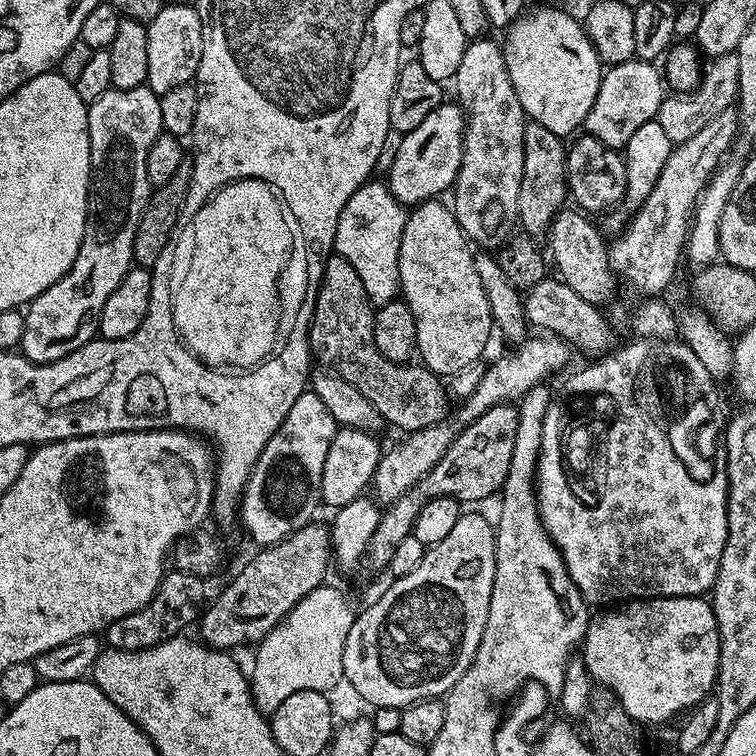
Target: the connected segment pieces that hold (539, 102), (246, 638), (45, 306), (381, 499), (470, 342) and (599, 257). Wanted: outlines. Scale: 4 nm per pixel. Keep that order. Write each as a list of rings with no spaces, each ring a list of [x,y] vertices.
[[[536,8],[533,12],[528,10],[517,16],[508,25],[506,35],[508,37],[502,40],[506,70],[510,74],[514,94],[518,94],[518,102],[522,102],[525,117],[531,123],[546,126],[546,130],[562,138],[579,133],[583,129],[586,114],[590,114],[590,106],[594,106],[602,75],[601,58],[596,53],[585,25],[560,8]]]
[[[319,522],[308,524],[302,530],[290,534],[282,542],[270,544],[259,549],[260,552],[220,593],[216,601],[209,603],[203,609],[198,620],[199,639],[210,648],[221,650],[237,650],[243,644],[256,646],[265,635],[275,627],[292,607],[304,596],[310,594],[316,587],[323,585],[328,572],[328,563],[333,563],[332,533],[327,527],[324,528]]]
[[[111,88],[102,98],[88,105],[88,133],[92,155],[92,183],[88,186],[88,217],[84,227],[82,246],[78,246],[78,258],[74,266],[54,286],[50,286],[38,298],[27,305],[24,312],[26,330],[22,334],[19,351],[31,364],[52,364],[66,358],[84,344],[92,343],[98,332],[100,311],[106,306],[106,298],[118,290],[124,275],[133,267],[134,230],[138,230],[138,218],[148,204],[150,185],[146,178],[146,154],[150,146],[162,135],[162,106],[160,98],[149,88],[118,90]]]
[[[553,334],[534,336],[525,339],[509,356],[500,356],[493,364],[489,363],[482,374],[482,382],[478,382],[478,386],[474,389],[474,394],[463,397],[457,410],[455,408],[451,414],[434,422],[434,426],[426,426],[417,432],[407,433],[401,444],[394,445],[389,452],[387,449],[381,455],[370,485],[371,495],[377,504],[387,506],[402,498],[402,494],[406,494],[410,486],[417,484],[446,454],[446,450],[450,450],[458,434],[462,434],[466,426],[482,418],[486,410],[490,410],[495,404],[519,402],[531,388],[539,387],[546,376],[552,376],[567,366],[568,359],[574,353],[574,348],[567,341]]]
[[[439,199],[426,200],[409,211],[406,230],[402,234],[402,246],[398,254],[398,274],[400,275],[400,296],[410,306],[414,322],[418,326],[416,351],[423,367],[441,378],[451,378],[466,366],[481,359],[488,339],[494,336],[491,308],[486,300],[475,269],[475,258],[470,241],[460,229],[455,211]]]
[[[575,207],[561,208],[547,230],[546,241],[548,240],[548,248],[552,251],[551,263],[556,263],[556,268],[560,271],[556,271],[559,279],[567,283],[586,302],[600,306],[603,305],[603,300],[611,298],[618,280],[612,271],[610,248],[606,243],[605,234],[595,223],[592,225],[587,219],[591,220]]]

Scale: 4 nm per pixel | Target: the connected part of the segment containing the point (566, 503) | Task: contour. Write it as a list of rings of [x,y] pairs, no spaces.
[[[636,338],[636,339],[633,339],[633,341],[634,341],[634,342],[633,342],[633,344],[628,344],[628,345],[626,345],[626,346],[625,346],[625,348],[621,348],[621,346],[620,346],[620,347],[617,347],[617,348],[616,348],[616,349],[615,349],[615,350],[612,350],[612,351],[610,351],[610,352],[608,352],[608,353],[607,353],[607,354],[604,354],[604,355],[601,355],[601,356],[600,356],[600,357],[599,357],[599,358],[596,358],[596,359],[593,359],[593,360],[592,360],[592,361],[591,361],[591,362],[588,362],[588,363],[590,363],[590,364],[588,364],[588,365],[586,365],[586,366],[585,366],[585,368],[580,368],[580,369],[578,369],[578,370],[577,370],[577,372],[576,372],[576,373],[574,373],[574,374],[573,374],[573,376],[572,376],[572,377],[570,377],[570,378],[569,378],[569,380],[568,380],[568,381],[566,381],[566,382],[565,382],[565,384],[564,384],[564,385],[562,385],[562,386],[561,386],[561,388],[560,388],[560,393],[559,393],[559,392],[558,392],[558,391],[557,391],[557,392],[556,392],[556,393],[555,393],[555,395],[553,395],[553,398],[552,398],[552,405],[550,405],[550,406],[549,406],[549,407],[548,407],[548,410],[547,410],[547,412],[546,412],[546,418],[545,418],[545,419],[544,419],[544,425],[543,425],[543,426],[542,426],[542,446],[541,446],[541,447],[540,447],[540,457],[539,457],[539,458],[538,458],[538,462],[537,462],[537,463],[536,463],[536,501],[538,501],[538,502],[539,502],[539,504],[540,504],[540,517],[541,517],[541,518],[542,518],[542,522],[543,522],[543,523],[544,523],[544,529],[545,529],[545,530],[546,530],[546,531],[547,531],[547,532],[548,532],[548,536],[549,536],[549,538],[550,538],[550,539],[551,539],[551,540],[552,540],[552,541],[554,541],[554,543],[556,543],[556,549],[557,549],[557,550],[558,550],[558,551],[559,551],[559,552],[560,552],[560,553],[561,553],[561,554],[562,554],[562,558],[563,558],[563,559],[564,559],[564,565],[565,565],[565,566],[566,566],[566,570],[567,570],[567,571],[568,571],[568,573],[569,573],[569,574],[570,574],[570,578],[571,578],[571,579],[572,579],[572,581],[573,581],[573,582],[575,582],[575,584],[576,584],[576,588],[577,588],[577,590],[579,590],[579,592],[580,592],[580,594],[581,594],[581,596],[583,596],[583,597],[584,597],[584,599],[585,599],[585,601],[587,601],[587,603],[588,603],[588,604],[589,604],[589,605],[592,605],[592,606],[595,606],[595,604],[604,604],[604,605],[600,605],[600,606],[608,606],[608,605],[611,605],[611,604],[612,604],[612,603],[613,603],[613,602],[627,602],[627,601],[629,601],[629,600],[631,600],[631,599],[633,599],[633,598],[651,598],[651,597],[654,597],[654,596],[704,596],[704,595],[705,595],[705,594],[708,594],[708,593],[711,593],[711,591],[712,591],[712,588],[713,588],[713,587],[714,587],[714,586],[715,586],[715,584],[716,584],[716,579],[717,579],[717,578],[718,578],[718,570],[719,570],[719,569],[720,569],[720,563],[721,563],[721,562],[722,562],[722,550],[723,550],[723,549],[724,549],[724,547],[725,547],[725,546],[726,546],[726,534],[727,534],[727,533],[728,533],[728,459],[727,459],[727,458],[726,458],[726,446],[725,446],[725,445],[724,445],[724,430],[725,430],[725,427],[726,427],[726,412],[725,412],[725,416],[724,416],[724,408],[723,408],[723,406],[722,406],[722,405],[720,405],[720,392],[719,392],[719,390],[718,390],[718,389],[716,389],[716,384],[717,384],[717,381],[716,381],[716,380],[715,380],[715,379],[714,379],[714,377],[712,377],[712,375],[711,375],[711,374],[710,374],[710,370],[706,370],[706,366],[702,366],[702,362],[698,362],[698,354],[694,354],[694,350],[690,350],[690,346],[689,346],[689,345],[688,345],[688,344],[686,344],[686,343],[683,343],[683,342],[681,342],[681,341],[680,341],[680,340],[679,340],[679,339],[676,339],[676,338],[673,338],[673,339],[671,339],[671,340],[645,340],[645,339],[643,339],[643,338]]]

